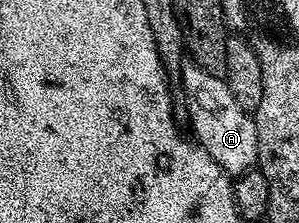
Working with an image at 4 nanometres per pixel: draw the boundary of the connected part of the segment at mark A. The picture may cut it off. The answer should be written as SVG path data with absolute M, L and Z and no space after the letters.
M187 63L183 67L182 85L181 104L187 108L185 121L186 124L191 124L191 129L195 132L194 140L199 146L209 151L212 159L229 175L247 173L256 168L259 144L255 118L233 99L233 91L229 91L226 80L209 75L209 71L200 65Z

